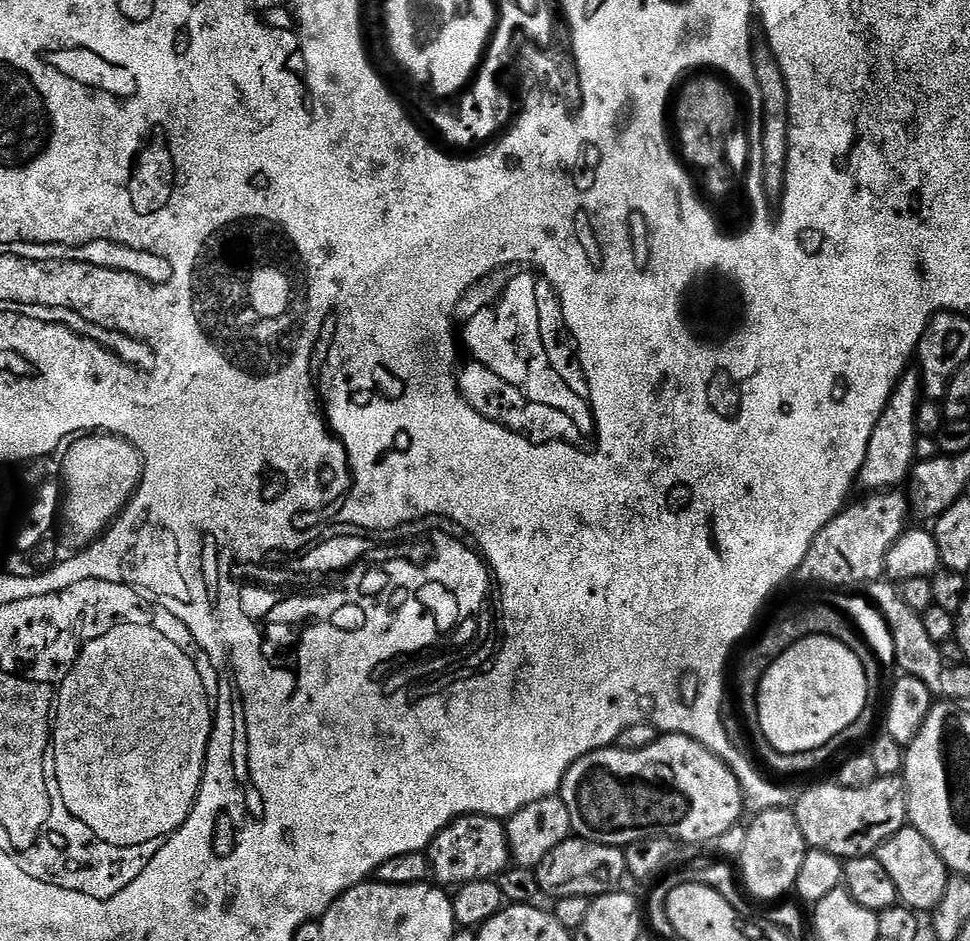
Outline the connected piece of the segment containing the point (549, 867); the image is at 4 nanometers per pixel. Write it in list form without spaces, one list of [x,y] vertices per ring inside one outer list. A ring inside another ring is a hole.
[[[570,838],[566,842],[562,842],[562,846],[554,846],[554,850],[550,850],[550,854],[546,854],[546,858],[542,858],[542,862],[534,871],[541,893],[545,897],[552,896],[553,901],[562,898],[595,898],[604,896],[607,892],[617,891],[623,885],[620,883],[628,876],[628,863],[624,857],[623,847],[614,844],[599,844],[593,840]]]

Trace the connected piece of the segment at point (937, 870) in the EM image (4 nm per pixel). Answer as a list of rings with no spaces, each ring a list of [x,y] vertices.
[[[905,826],[889,838],[881,848],[874,853],[876,859],[882,862],[886,874],[894,881],[894,890],[900,895],[899,903],[912,908],[918,914],[931,913],[942,902],[942,894],[946,894],[950,870],[944,864],[944,859],[930,846],[928,839],[911,826]]]

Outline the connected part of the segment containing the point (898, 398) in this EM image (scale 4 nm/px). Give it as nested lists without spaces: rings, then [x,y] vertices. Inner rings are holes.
[[[908,370],[900,377],[890,394],[886,410],[876,417],[874,434],[866,446],[866,458],[860,467],[858,483],[869,493],[886,492],[901,487],[911,477],[916,459],[916,415],[922,402],[922,381],[919,371]]]

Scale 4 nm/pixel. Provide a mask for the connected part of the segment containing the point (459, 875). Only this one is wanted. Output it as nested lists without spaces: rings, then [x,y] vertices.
[[[459,816],[434,837],[426,849],[430,876],[437,885],[459,886],[475,880],[496,880],[510,868],[508,830],[503,819],[494,816]]]

